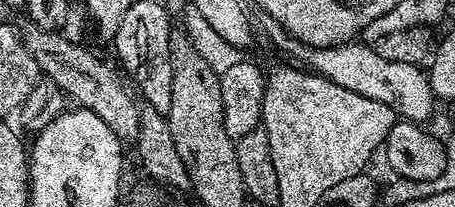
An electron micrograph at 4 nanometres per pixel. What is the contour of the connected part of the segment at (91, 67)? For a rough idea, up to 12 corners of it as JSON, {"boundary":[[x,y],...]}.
{"boundary":[[28,23],[39,72],[124,143],[141,108],[117,75],[61,32]]}

